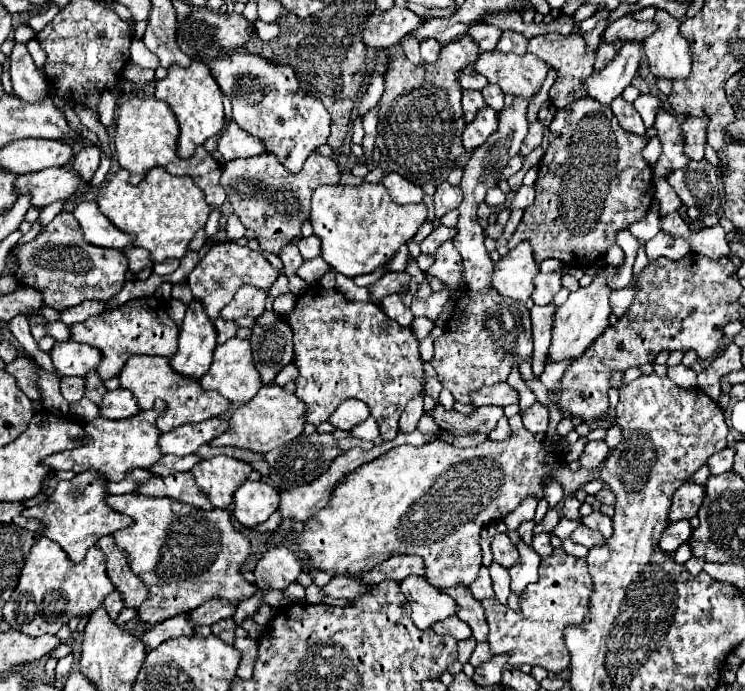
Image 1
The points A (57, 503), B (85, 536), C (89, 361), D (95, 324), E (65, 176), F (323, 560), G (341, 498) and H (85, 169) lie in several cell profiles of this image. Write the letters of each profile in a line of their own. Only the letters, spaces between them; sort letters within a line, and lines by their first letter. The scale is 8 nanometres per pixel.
A B
C
D
E
F G
H

